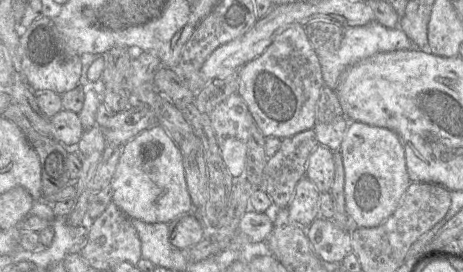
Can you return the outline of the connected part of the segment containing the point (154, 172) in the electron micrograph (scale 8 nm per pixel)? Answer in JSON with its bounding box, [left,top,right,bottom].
[110,124,192,224]

